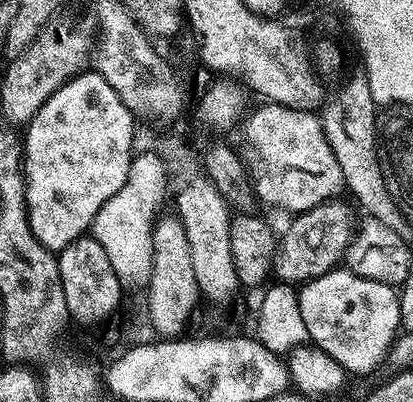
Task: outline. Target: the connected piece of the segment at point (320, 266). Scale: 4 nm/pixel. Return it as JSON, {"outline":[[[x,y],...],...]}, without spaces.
{"outline":[[[341,200],[323,202],[291,219],[288,231],[282,234],[278,242],[274,274],[281,283],[303,284],[313,278],[330,273],[345,261],[348,246],[358,231],[357,211]]]}

